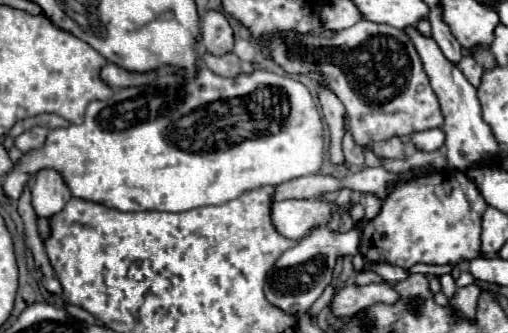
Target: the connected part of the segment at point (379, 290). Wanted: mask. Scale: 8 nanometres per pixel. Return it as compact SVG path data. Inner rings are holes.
M367 284L367 286L343 286L335 292L331 300L333 316L355 316L359 310L375 304L385 302L393 304L399 300L399 294L393 290L391 284Z

